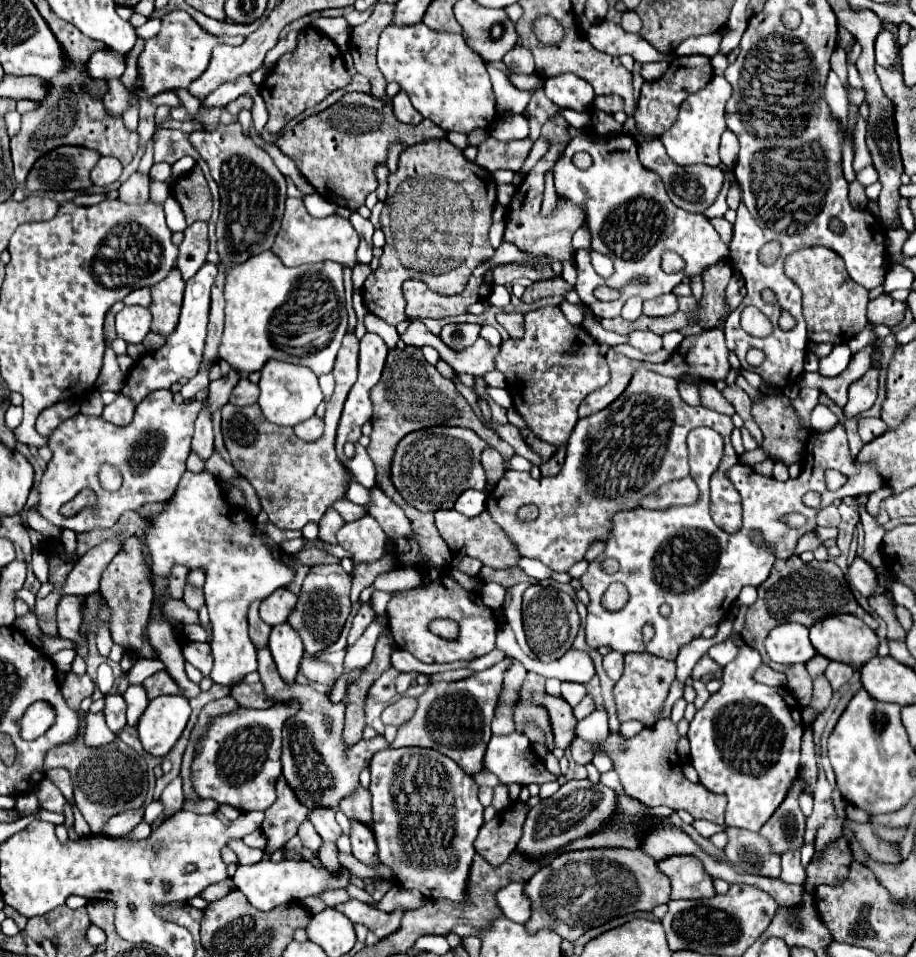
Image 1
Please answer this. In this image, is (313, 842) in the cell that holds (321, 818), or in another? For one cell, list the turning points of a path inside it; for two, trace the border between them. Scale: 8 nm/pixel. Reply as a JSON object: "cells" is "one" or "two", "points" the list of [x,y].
{"cells":"two","points":[[307,818],[312,822],[312,825],[314,825],[314,827],[316,828],[318,835],[320,835],[320,837],[322,837],[323,840]]}

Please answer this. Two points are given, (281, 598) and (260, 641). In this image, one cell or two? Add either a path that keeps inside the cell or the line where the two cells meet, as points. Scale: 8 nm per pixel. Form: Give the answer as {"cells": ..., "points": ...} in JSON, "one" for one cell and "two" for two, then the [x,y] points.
{"cells":"two","points":[[261,600],[259,606],[259,616],[262,618],[262,621],[264,621],[264,623],[267,623],[268,625],[270,625],[270,627],[272,627]]}

